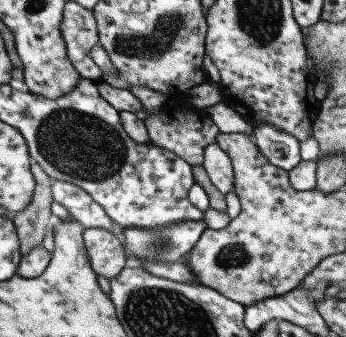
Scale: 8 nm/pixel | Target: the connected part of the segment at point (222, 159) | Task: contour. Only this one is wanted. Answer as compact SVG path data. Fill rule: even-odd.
M208 144L204 148L204 159L202 167L221 195L231 193L234 190L232 164L230 158L221 150L217 144Z

